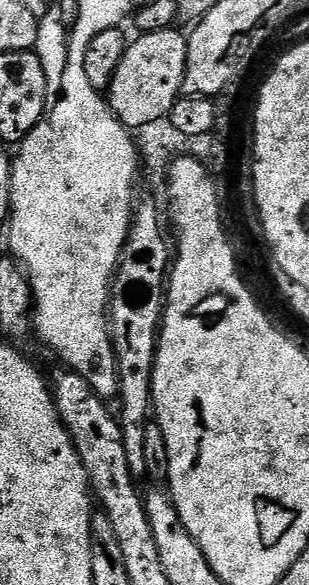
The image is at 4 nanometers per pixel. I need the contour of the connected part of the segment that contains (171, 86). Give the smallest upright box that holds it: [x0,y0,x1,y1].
[108,27,187,131]

